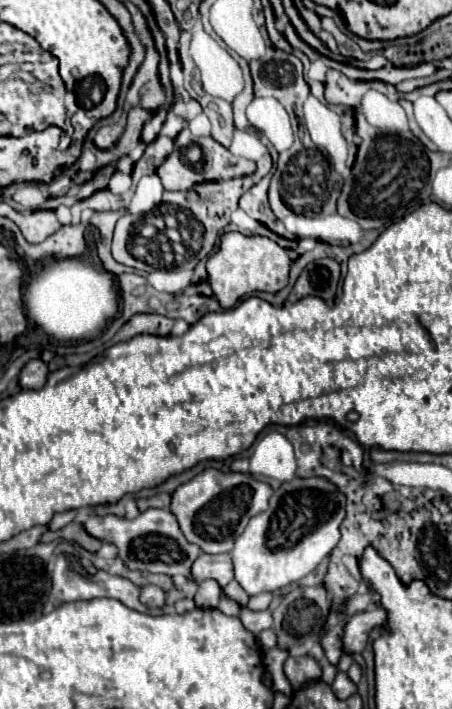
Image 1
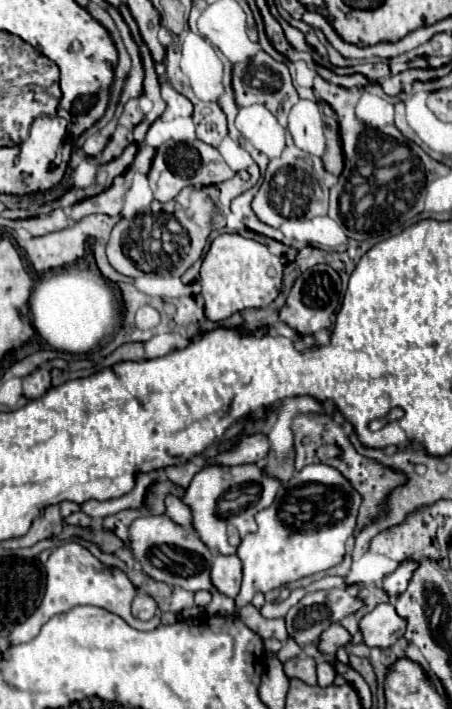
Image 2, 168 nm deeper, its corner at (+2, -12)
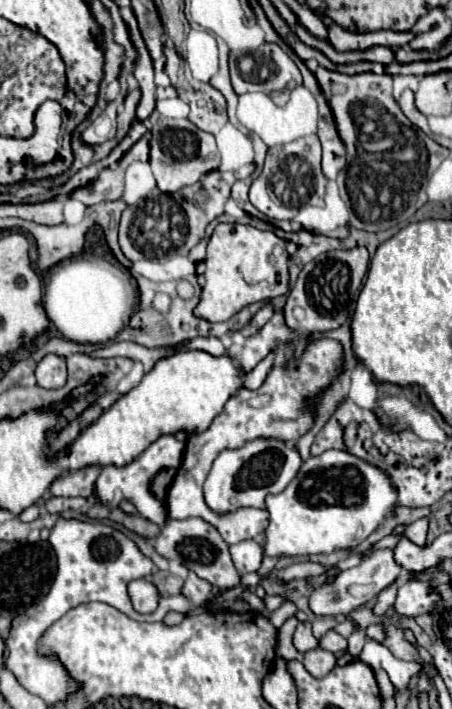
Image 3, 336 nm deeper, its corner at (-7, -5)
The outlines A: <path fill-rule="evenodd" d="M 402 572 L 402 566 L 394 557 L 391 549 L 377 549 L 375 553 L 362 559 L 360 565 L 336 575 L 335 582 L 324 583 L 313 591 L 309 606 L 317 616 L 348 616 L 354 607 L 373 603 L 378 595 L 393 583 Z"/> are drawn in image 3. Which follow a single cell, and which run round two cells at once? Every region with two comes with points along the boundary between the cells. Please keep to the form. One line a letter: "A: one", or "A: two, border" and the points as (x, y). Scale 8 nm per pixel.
A: one

